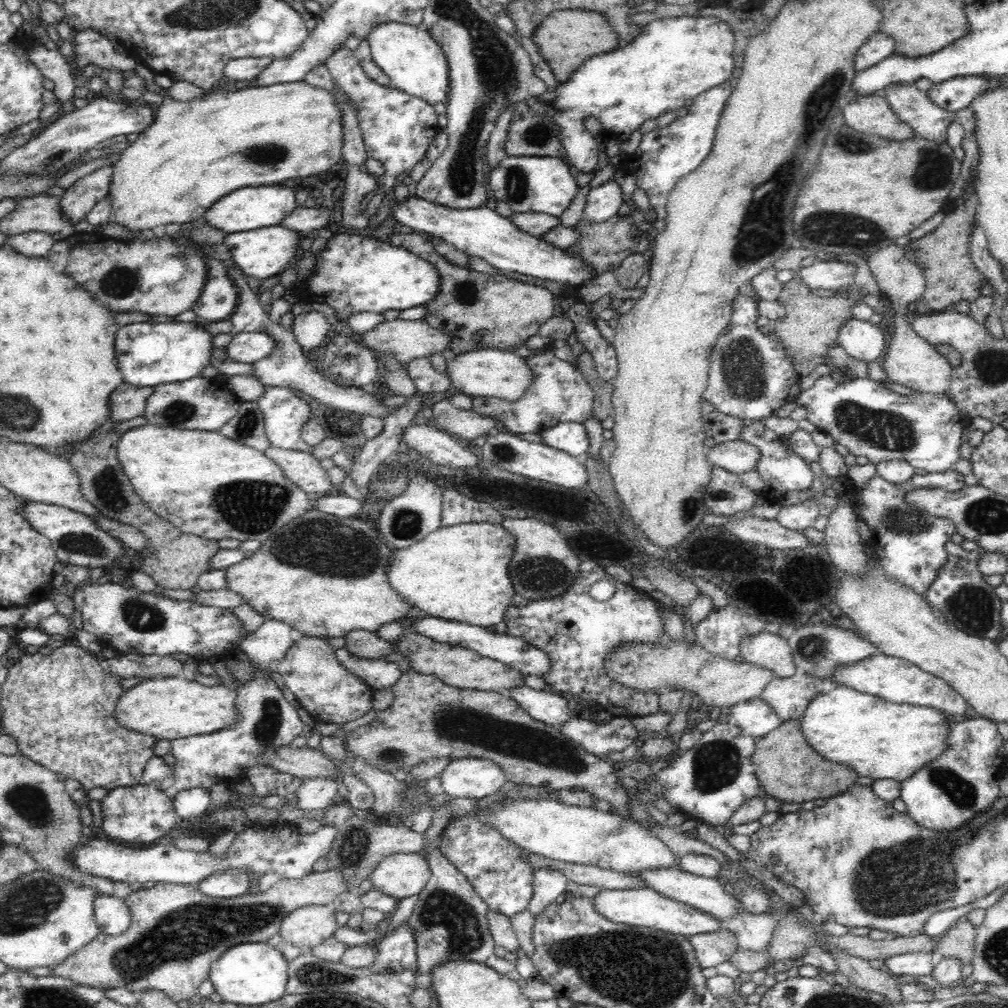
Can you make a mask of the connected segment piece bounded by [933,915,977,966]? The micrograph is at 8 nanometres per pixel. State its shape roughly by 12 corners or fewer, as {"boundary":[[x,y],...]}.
{"boundary":[[965,915],[943,934],[935,959],[973,965],[977,928]]}

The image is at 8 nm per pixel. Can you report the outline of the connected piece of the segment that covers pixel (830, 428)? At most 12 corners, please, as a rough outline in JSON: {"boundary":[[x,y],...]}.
{"boundary":[[816,376],[795,402],[855,457],[928,473],[961,458],[944,394]]}

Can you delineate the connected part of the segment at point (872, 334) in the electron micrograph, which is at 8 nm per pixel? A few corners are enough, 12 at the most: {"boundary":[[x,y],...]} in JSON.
{"boundary":[[851,318],[839,345],[854,358],[880,362],[888,326]]}

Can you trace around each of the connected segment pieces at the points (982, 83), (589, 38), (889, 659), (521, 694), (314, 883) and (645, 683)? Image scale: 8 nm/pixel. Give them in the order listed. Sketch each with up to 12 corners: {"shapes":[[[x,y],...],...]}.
{"shapes":[[[954,77],[928,90],[932,103],[952,113],[970,107],[1000,82]],[[556,10],[535,29],[559,83],[619,47],[598,11]],[[875,654],[829,680],[888,702],[971,714],[944,679]],[[526,685],[505,692],[539,722],[570,719],[566,696]],[[338,867],[230,898],[156,883],[50,970],[190,1001],[212,962],[330,905]],[[700,643],[620,649],[604,669],[628,687],[692,692],[721,709],[760,697],[767,667]]]}

